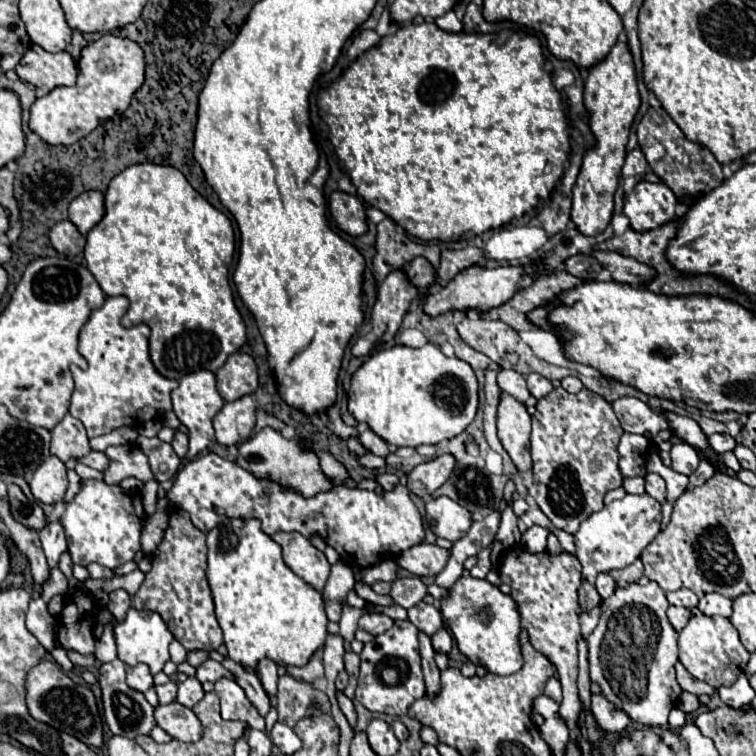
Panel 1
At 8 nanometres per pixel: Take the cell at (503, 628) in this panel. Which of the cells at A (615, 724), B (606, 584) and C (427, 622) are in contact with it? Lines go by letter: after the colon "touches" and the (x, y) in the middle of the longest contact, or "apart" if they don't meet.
A: apart
B: apart
C: touches (441, 615)

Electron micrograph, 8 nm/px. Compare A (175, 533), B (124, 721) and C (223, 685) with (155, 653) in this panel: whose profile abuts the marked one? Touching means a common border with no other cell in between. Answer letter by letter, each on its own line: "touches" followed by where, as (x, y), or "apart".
A: touches (160, 616)
B: touches (122, 661)
C: apart

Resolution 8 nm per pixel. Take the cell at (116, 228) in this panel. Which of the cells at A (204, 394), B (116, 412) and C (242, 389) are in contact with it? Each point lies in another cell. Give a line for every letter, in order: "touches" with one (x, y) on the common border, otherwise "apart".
A: touches (197, 371)
B: touches (148, 337)
C: touches (226, 359)

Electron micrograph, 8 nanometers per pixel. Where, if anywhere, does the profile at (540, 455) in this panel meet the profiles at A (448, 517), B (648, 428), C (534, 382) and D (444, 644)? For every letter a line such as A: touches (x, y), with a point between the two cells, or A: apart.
A: apart
B: touches (617, 418)
C: touches (547, 394)
D: apart

